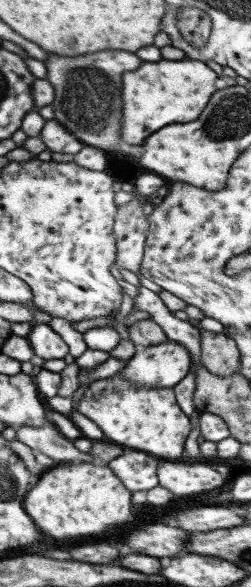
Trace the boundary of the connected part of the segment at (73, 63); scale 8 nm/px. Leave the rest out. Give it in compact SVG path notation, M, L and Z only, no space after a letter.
M96 52L86 56L56 56L48 54L44 65L48 69L48 80L55 90L55 100L51 103L56 119L64 128L81 140L105 152L119 148L120 122L122 122L122 74L136 70L140 58L132 52Z

